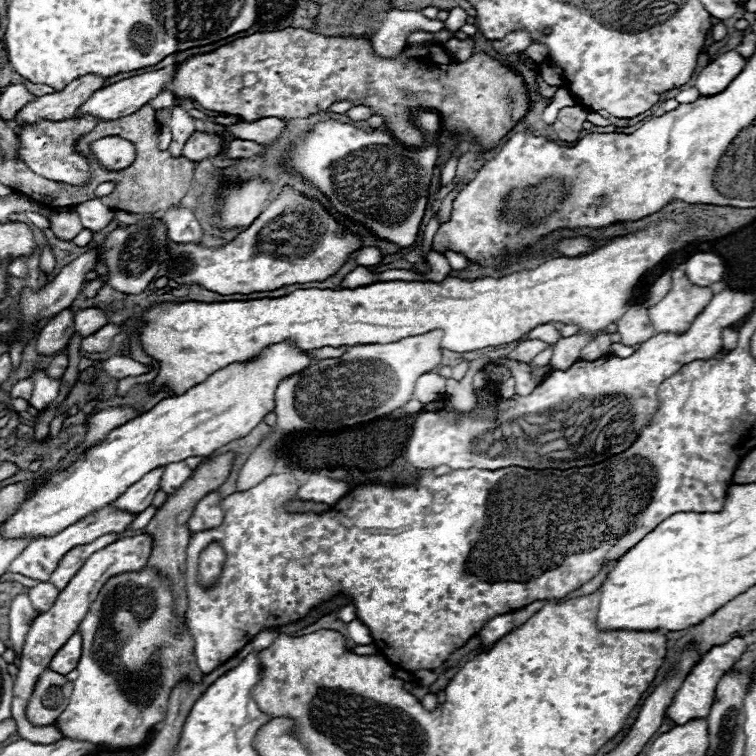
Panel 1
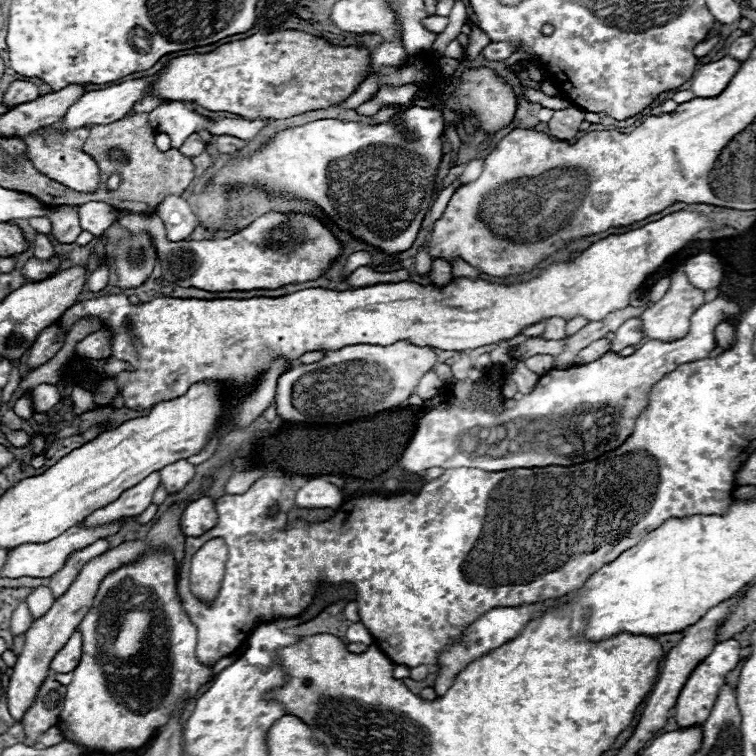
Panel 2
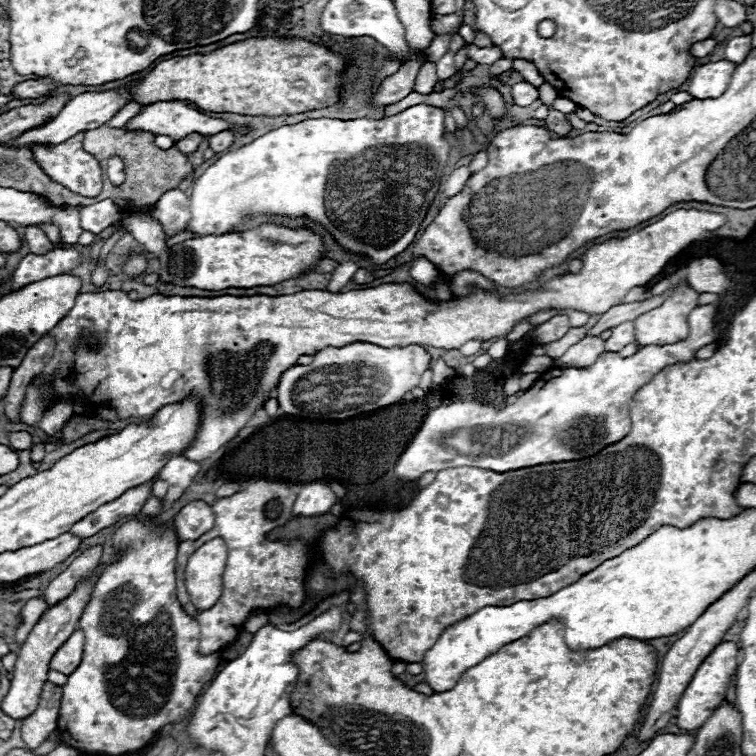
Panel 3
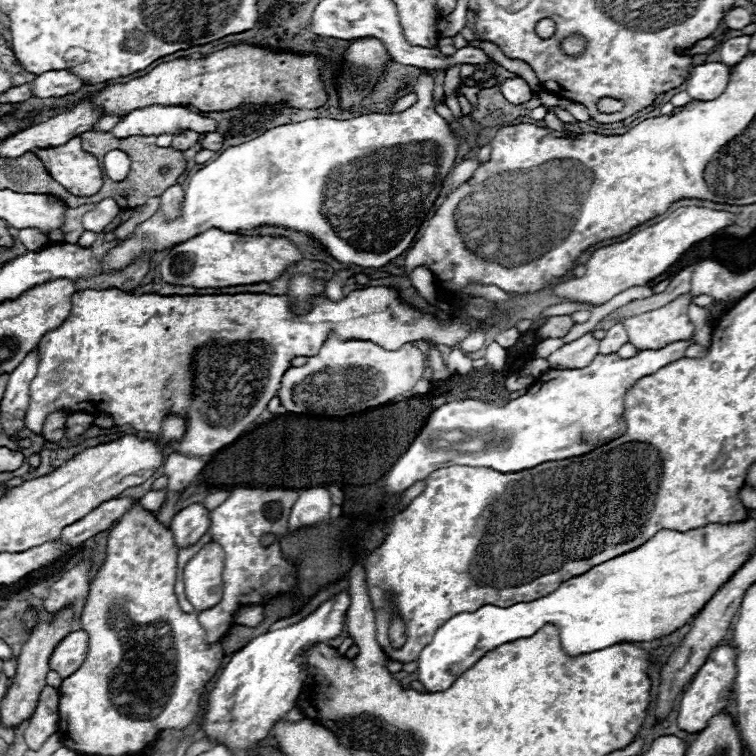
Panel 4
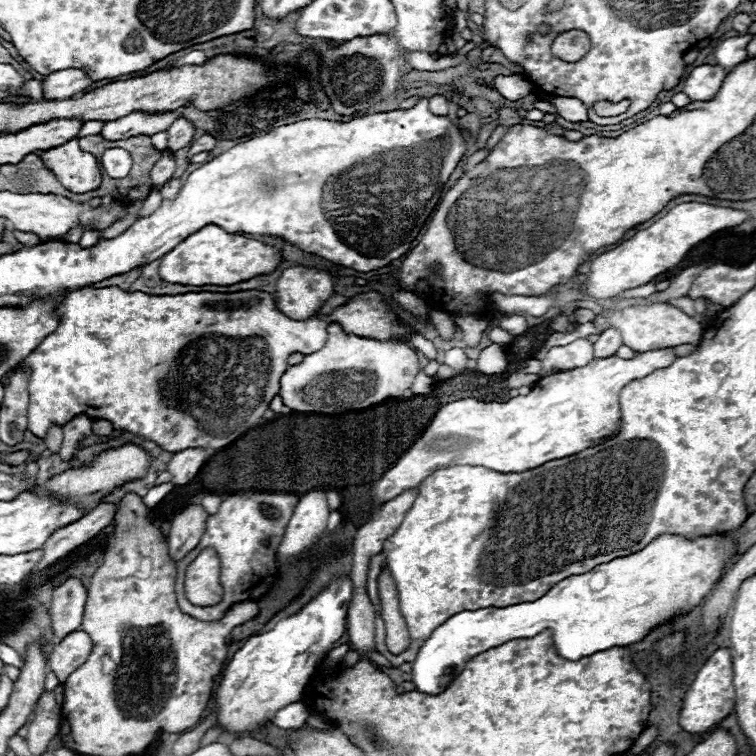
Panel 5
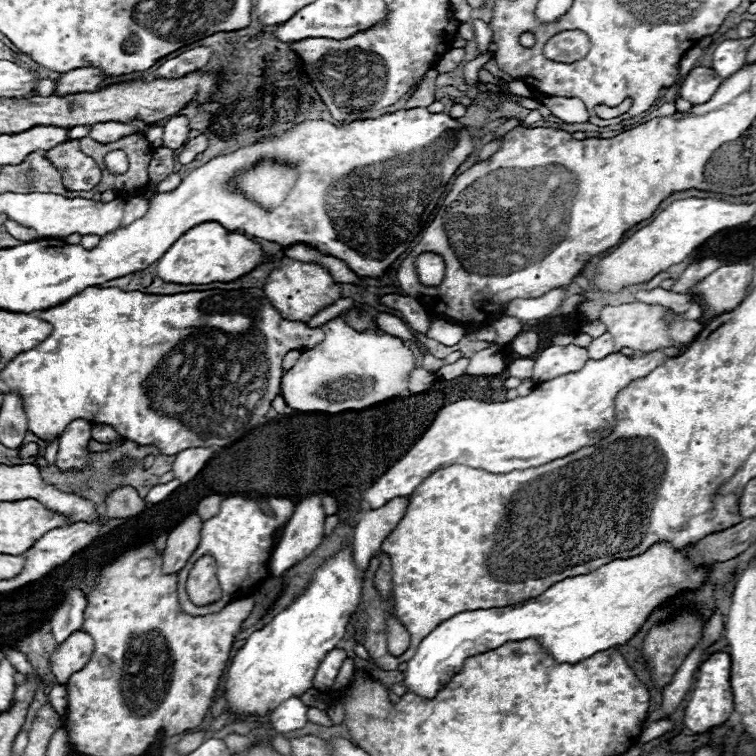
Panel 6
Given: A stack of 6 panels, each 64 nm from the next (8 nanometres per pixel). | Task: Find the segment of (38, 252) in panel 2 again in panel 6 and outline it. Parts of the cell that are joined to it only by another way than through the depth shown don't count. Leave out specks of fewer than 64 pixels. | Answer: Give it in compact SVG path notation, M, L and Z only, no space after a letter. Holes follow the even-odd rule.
M10 218L4 222L4 226L6 226L6 230L8 230L14 238L18 238L18 240L22 240L22 242L32 242L32 240L38 238L38 234L36 234L32 228L20 226L18 222L14 222L14 220L10 220Z

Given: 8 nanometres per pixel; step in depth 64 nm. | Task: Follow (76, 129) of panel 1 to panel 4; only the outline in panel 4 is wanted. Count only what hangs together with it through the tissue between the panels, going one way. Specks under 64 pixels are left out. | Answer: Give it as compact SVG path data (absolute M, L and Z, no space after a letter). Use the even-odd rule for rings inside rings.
M80 136L64 146L34 150L56 182L76 196L90 196L102 188L102 168L96 156L82 150Z

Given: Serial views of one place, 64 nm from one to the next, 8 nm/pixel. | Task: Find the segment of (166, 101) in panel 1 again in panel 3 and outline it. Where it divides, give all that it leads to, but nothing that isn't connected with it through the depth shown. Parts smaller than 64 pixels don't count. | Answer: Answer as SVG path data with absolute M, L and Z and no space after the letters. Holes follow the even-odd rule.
M140 104L124 106L118 114L114 114L114 116L112 116L112 122L106 122L106 126L124 126L124 124L126 124L134 114L138 114L142 108L144 108L144 106L140 106Z

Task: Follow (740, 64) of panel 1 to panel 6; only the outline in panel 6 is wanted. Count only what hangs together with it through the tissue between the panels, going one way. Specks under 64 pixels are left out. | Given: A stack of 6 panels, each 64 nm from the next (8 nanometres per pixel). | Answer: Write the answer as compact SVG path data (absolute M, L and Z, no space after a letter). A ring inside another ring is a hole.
M696 66L690 70L688 78L684 80L680 94L684 100L688 100L692 106L696 106L696 104L708 102L720 84L722 84L722 80L712 68Z

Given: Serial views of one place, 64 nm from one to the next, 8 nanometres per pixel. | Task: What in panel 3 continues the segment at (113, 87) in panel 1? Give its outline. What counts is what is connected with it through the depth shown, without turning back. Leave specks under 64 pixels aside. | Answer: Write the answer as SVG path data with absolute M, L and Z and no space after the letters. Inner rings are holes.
M106 90L106 92L86 92L76 96L72 102L68 102L64 106L64 110L60 110L60 114L56 118L52 118L50 122L46 122L44 126L36 126L32 130L26 130L22 136L14 138L12 142L8 142L6 146L12 148L24 148L24 146L34 146L34 144L60 144L66 142L68 138L76 136L78 132L86 132L92 130L96 126L106 124L126 102L128 98L122 96L118 90Z

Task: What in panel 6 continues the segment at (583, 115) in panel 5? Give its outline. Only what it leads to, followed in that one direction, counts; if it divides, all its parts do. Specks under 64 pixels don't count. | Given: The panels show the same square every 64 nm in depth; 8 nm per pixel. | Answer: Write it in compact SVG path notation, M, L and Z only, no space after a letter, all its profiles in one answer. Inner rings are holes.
M546 96L546 98L542 98L542 102L548 104L550 112L566 124L588 122L588 118L590 118L588 108L578 98L550 98L550 96Z

